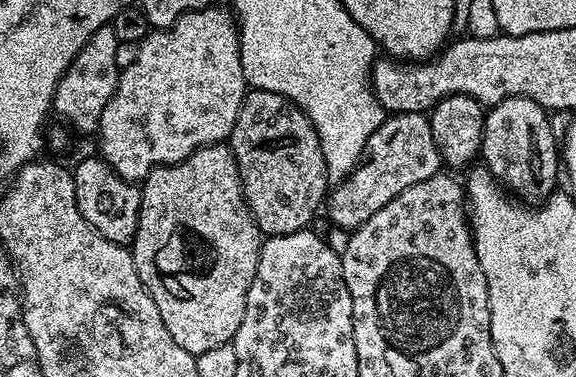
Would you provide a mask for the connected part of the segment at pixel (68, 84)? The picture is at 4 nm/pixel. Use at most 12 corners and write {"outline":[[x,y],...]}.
{"outline":[[113,26],[90,35],[56,85],[52,108],[99,130],[122,72]]}

